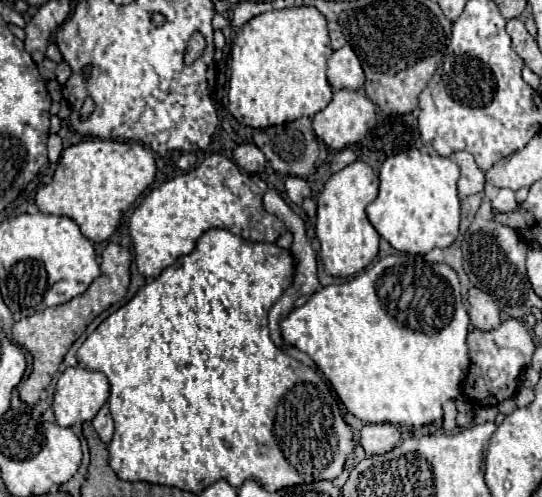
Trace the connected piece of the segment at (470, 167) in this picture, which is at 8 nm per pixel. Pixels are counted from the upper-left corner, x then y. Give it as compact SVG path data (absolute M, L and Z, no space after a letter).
M458 151L458 153L454 153L454 161L462 169L462 175L460 175L460 181L458 181L460 197L482 193L486 181L484 181L484 173L478 169L474 157L470 153L466 153L466 151Z

